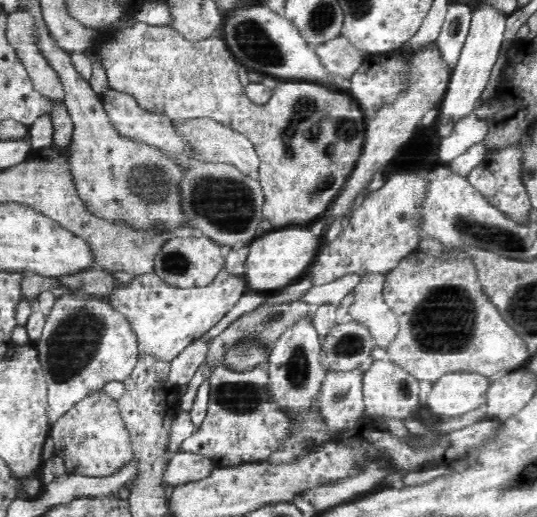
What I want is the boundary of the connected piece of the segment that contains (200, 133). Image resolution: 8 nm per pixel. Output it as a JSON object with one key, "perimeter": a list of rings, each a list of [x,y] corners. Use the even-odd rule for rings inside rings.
{"perimeter":[[[208,118],[178,123],[182,137],[193,143],[206,161],[218,161],[256,175],[261,162],[252,143],[227,126]]]}

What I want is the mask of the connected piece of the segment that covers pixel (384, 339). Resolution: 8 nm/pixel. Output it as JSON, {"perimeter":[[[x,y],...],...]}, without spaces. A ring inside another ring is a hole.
{"perimeter":[[[366,275],[363,278],[362,285],[353,293],[354,303],[349,309],[351,322],[365,326],[376,342],[377,346],[387,348],[399,334],[399,324],[397,316],[390,311],[385,299],[383,298],[383,290],[385,289],[386,276],[385,275]]]}

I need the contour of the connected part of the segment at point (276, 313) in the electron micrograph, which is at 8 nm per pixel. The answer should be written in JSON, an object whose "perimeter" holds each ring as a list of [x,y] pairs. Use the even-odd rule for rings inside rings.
{"perimeter":[[[295,301],[292,303],[278,304],[278,306],[264,306],[250,314],[244,314],[238,319],[228,330],[224,330],[223,334],[217,334],[215,338],[209,339],[207,342],[208,352],[205,358],[206,366],[211,372],[226,366],[230,352],[238,349],[238,346],[254,346],[256,349],[268,350],[271,352],[278,343],[278,340],[300,317],[312,314],[314,309],[308,305]]]}

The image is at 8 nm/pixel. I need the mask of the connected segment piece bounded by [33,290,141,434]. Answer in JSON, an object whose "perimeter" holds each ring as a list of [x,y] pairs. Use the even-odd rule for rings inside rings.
{"perimeter":[[[74,290],[58,298],[48,314],[42,337],[33,343],[47,385],[48,430],[86,398],[104,392],[108,382],[124,382],[138,362],[139,339],[133,322],[105,298]]]}

